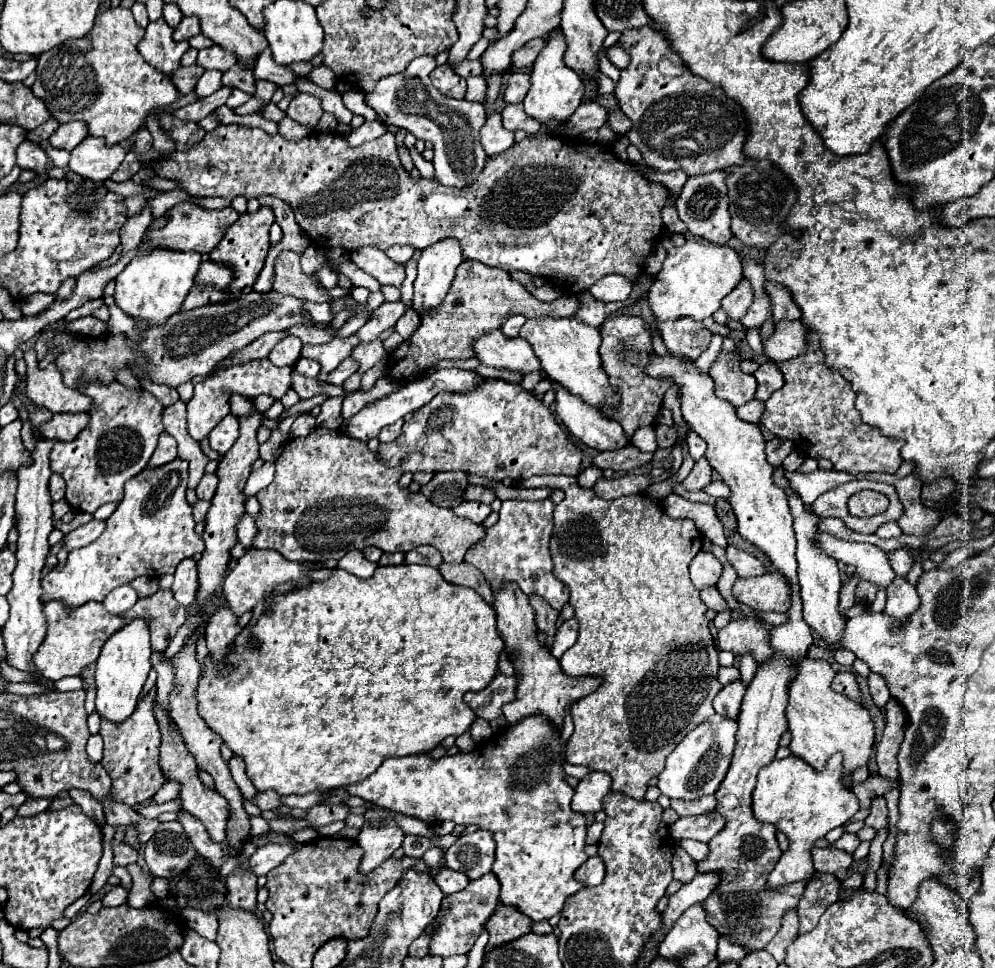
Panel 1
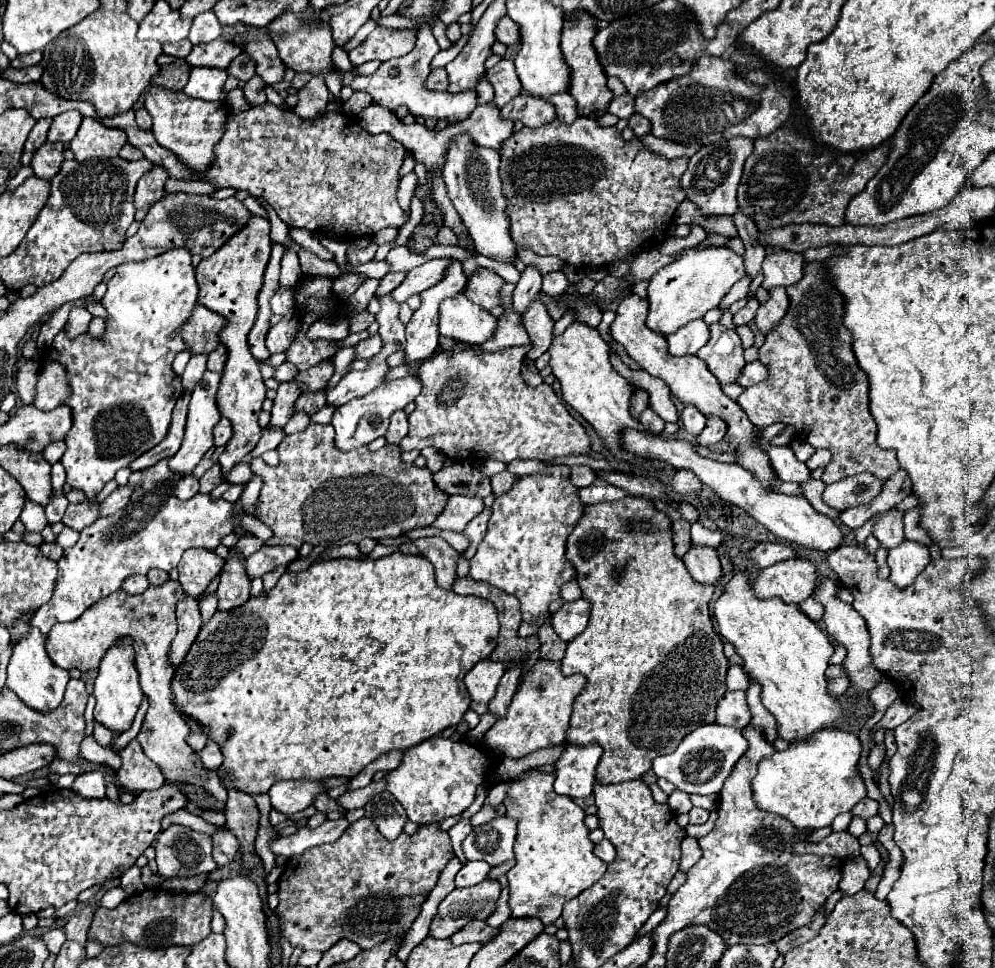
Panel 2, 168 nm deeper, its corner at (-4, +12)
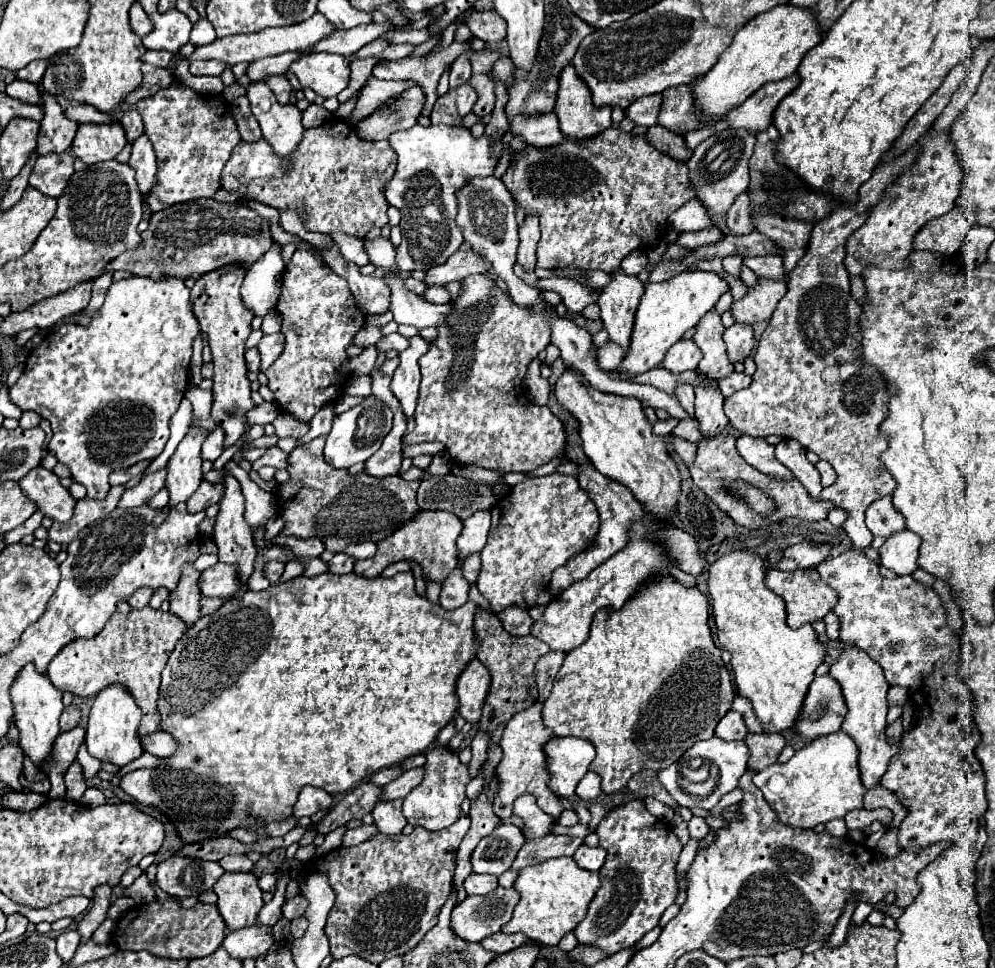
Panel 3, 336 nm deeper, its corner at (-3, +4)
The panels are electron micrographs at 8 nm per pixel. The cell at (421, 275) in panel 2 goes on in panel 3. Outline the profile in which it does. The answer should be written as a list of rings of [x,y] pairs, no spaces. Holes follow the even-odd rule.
[[[461,244],[461,248],[443,266],[435,266],[427,272],[425,284],[445,286],[447,282],[463,280],[471,274],[487,274],[487,272],[489,272],[487,260],[483,260],[483,256],[479,256],[479,252],[475,252],[469,244]]]

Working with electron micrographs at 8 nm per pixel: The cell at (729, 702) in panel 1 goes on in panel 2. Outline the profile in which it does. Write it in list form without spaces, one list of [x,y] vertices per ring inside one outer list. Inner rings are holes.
[[[728,690],[724,698],[720,698],[720,704],[716,706],[716,720],[718,724],[744,728],[750,722],[750,710],[746,704],[746,694],[742,690]]]

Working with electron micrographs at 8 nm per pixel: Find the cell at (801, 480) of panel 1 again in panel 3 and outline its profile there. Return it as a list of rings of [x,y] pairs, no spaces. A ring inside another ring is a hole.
[[[739,436],[737,438],[737,452],[745,458],[747,464],[761,470],[763,474],[775,476],[779,480],[791,480],[793,474],[775,458],[773,446],[767,444],[763,438],[753,436]]]

